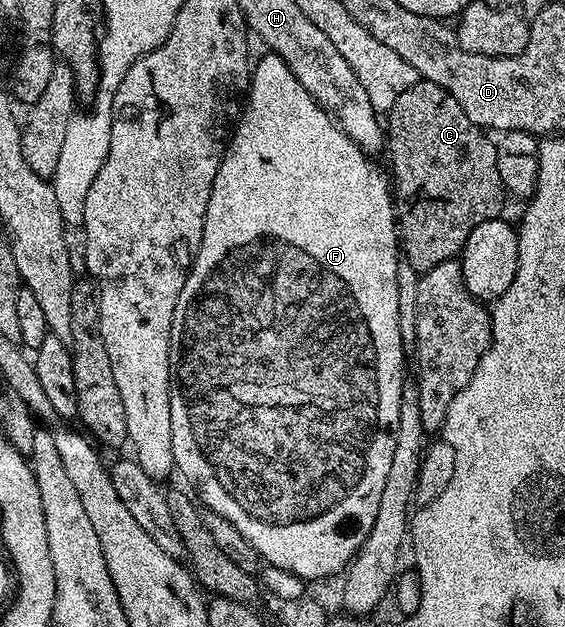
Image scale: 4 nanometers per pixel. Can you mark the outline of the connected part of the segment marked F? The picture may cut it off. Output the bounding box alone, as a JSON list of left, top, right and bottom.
[169,52,407,583]

